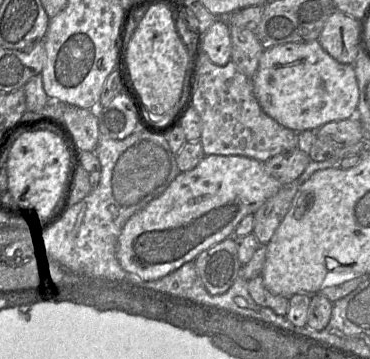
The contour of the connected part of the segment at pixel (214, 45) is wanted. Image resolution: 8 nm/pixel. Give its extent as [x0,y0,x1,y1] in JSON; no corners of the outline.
[203,19,231,66]

